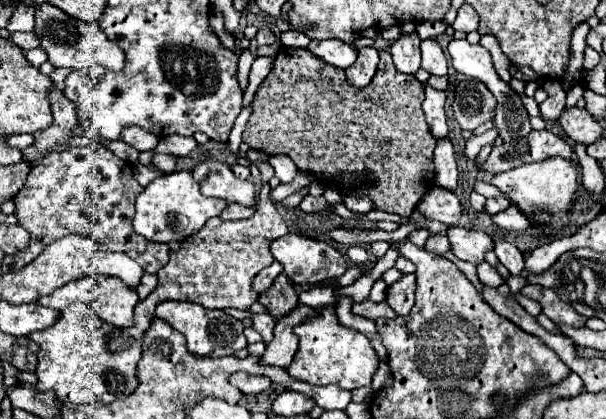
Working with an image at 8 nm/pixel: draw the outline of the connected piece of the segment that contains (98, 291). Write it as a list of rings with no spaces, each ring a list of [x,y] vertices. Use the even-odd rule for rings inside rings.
[[[87,276],[87,278],[75,280],[75,282],[69,282],[65,286],[57,288],[49,296],[41,296],[41,300],[37,300],[37,304],[53,308],[53,310],[61,310],[61,308],[65,308],[67,304],[71,304],[75,300],[87,304],[107,324],[113,324],[113,326],[119,326],[119,328],[125,328],[125,326],[133,324],[133,308],[139,302],[137,292],[127,288],[121,280],[111,278],[111,276]]]

